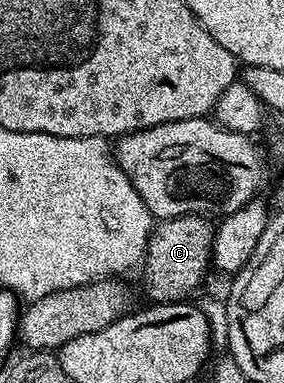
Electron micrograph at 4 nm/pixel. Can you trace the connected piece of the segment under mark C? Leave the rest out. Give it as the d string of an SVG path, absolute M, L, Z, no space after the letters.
M183 215L157 222L148 238L142 272L144 287L152 303L179 303L204 279L212 267L212 242L216 228L211 218L203 215Z

